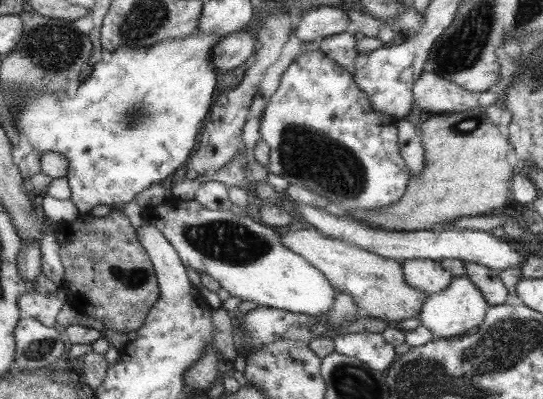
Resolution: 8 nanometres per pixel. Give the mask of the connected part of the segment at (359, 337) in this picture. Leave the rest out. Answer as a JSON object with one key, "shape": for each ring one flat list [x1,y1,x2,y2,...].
{"shape":[[341,332,332,336,335,351,347,357,355,357,369,365,371,369,385,373,391,367,393,359,399,355,395,353,393,345,380,333,373,332]]}

